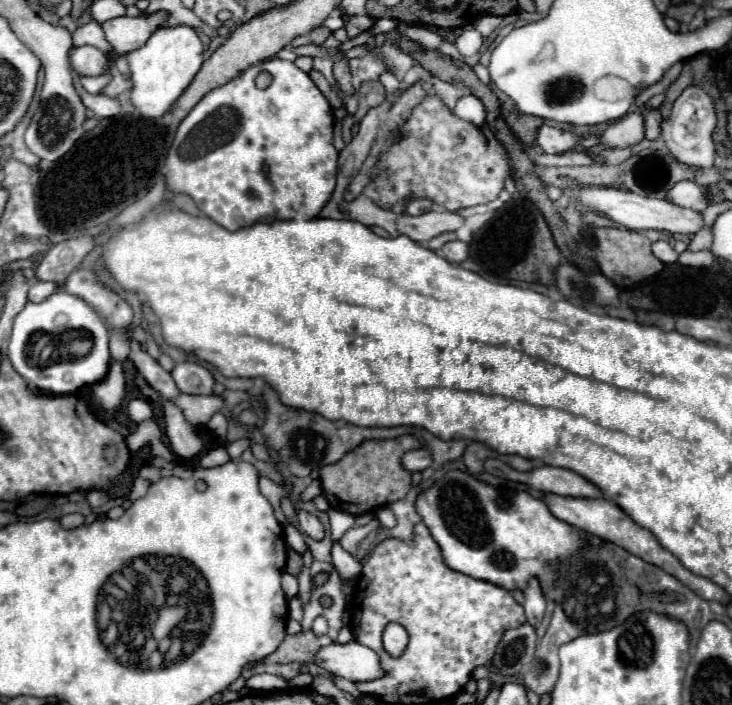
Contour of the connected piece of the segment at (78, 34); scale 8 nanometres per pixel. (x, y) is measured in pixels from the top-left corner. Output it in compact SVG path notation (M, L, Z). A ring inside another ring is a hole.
M94 20L78 26L72 34L74 38L74 46L84 46L84 44L90 44L90 46L96 46L96 48L108 48L108 52L112 52L110 44L104 42L104 36L102 36L102 26Z

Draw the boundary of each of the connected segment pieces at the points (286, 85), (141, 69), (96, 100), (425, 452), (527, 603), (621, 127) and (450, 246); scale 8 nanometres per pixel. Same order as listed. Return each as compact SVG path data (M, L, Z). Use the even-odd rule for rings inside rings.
M280 58L264 60L208 92L182 120L166 156L168 188L174 194L182 192L192 196L200 212L226 230L240 230L264 218L316 218L336 186L338 152L332 146L332 128L334 116L330 114L330 104L310 76L296 68L294 62ZM260 70L270 72L274 78L266 90L254 84Z
M190 26L160 28L150 36L150 40L142 48L128 52L126 60L130 64L132 74L130 100L134 108L148 118L164 116L172 108L172 104L180 98L180 94L188 88L188 84L194 80L196 72L204 62L202 54L204 54L202 40Z
M74 78L76 82L76 88L78 88L78 92L80 92L80 96L82 96L82 102L86 104L86 108L88 110L92 110L92 114L96 114L96 116L100 116L100 118L112 118L112 116L118 116L120 114L120 102L118 102L118 98L110 98L110 96L106 96L106 94L88 94L82 86L80 86L80 80L78 78Z
M418 448L418 450L410 450L404 454L402 464L412 470L412 472L420 472L432 466L432 452L428 448Z
M530 578L524 592L524 610L526 610L526 620L536 626L540 624L544 610L546 610L546 596L542 592L542 586L536 578Z
M638 110L628 112L602 132L602 144L606 148L628 148L638 144L642 138L644 138L644 118Z
M452 240L452 242L446 242L442 246L442 256L450 262L462 262L468 258L468 244L466 242L460 242L460 240Z

